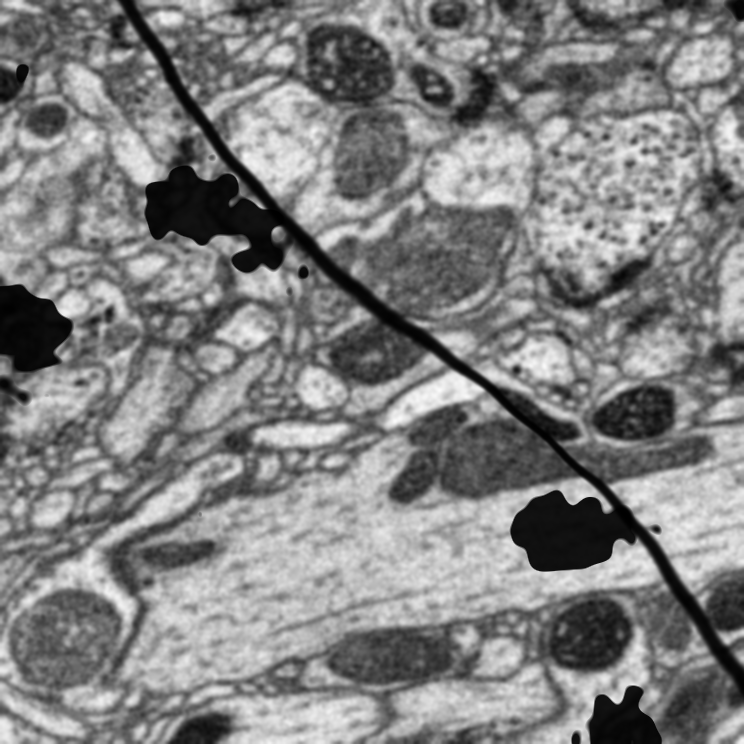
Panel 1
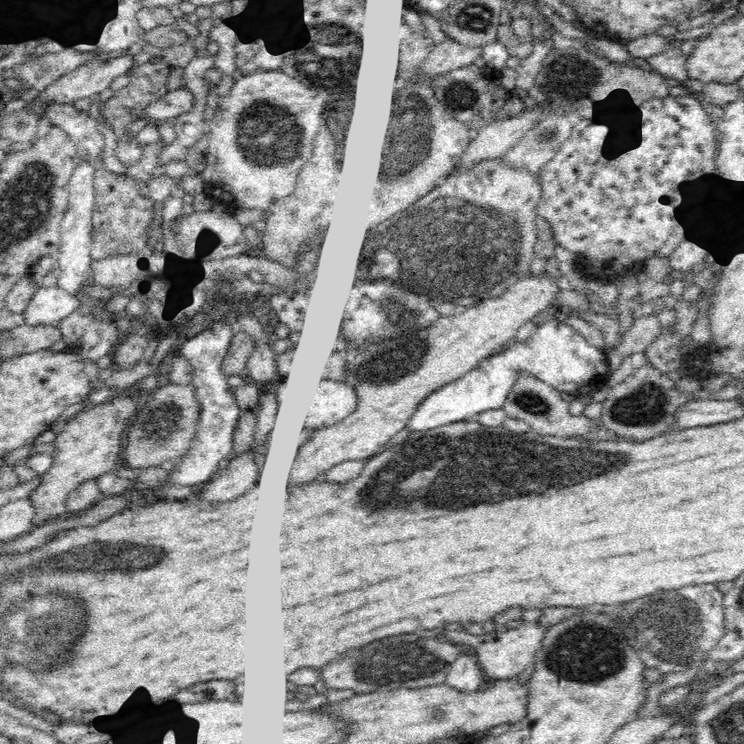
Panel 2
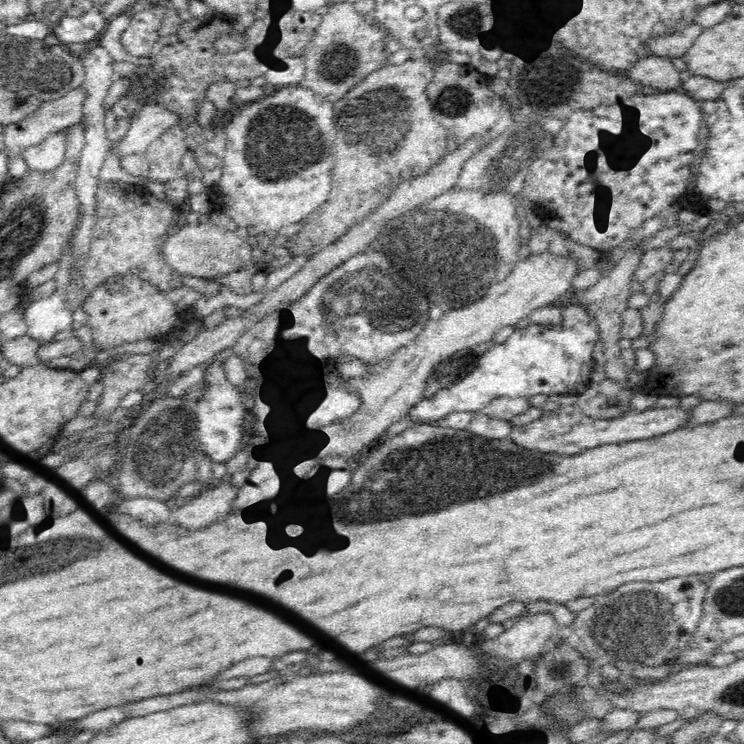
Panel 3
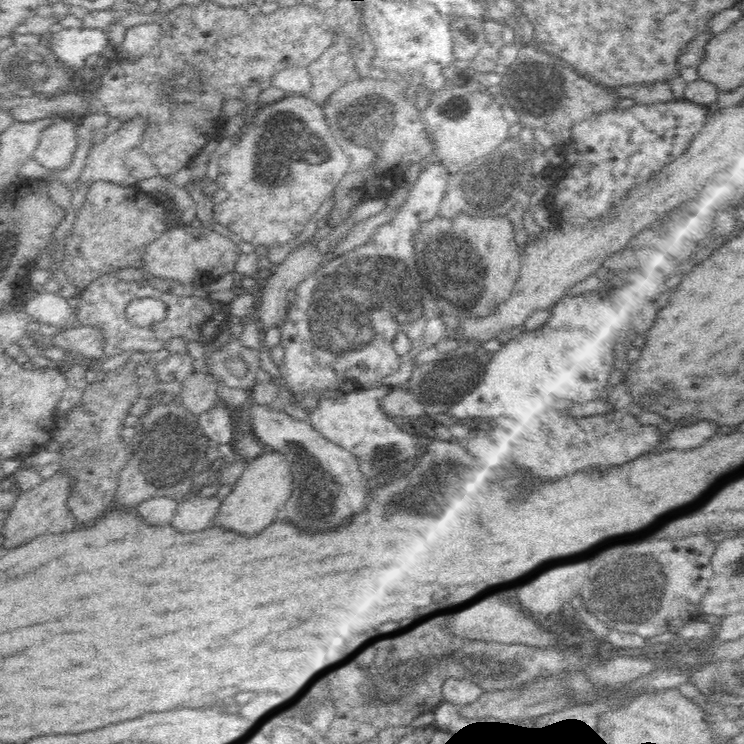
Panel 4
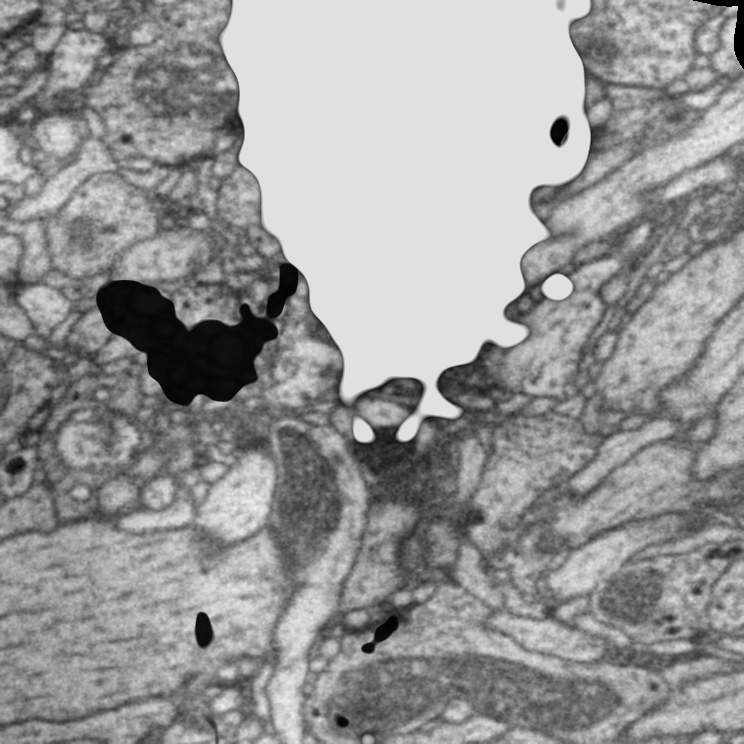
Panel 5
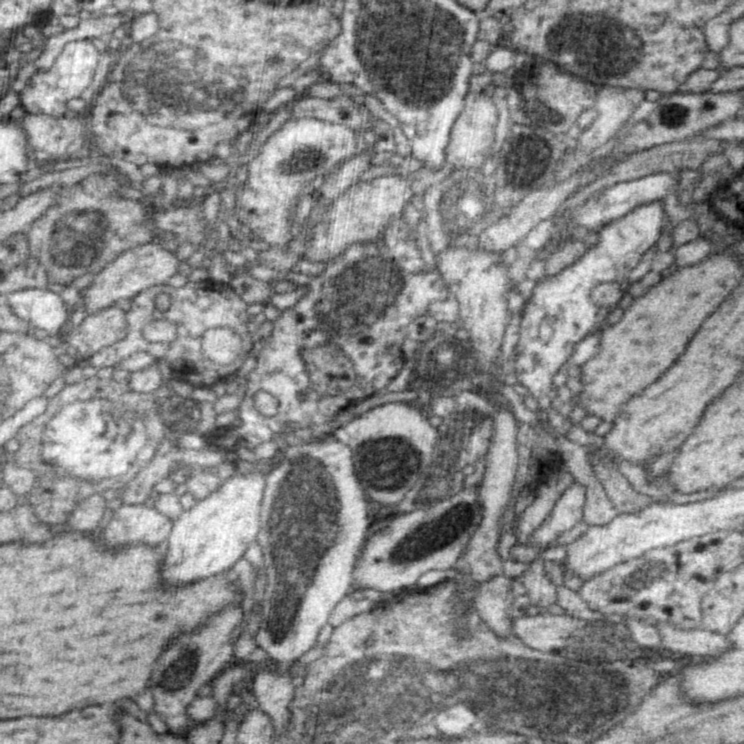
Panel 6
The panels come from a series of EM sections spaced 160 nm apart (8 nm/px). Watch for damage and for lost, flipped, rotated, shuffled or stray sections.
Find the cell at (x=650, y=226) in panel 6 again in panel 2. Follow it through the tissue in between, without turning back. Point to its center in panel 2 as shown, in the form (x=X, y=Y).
(x=559, y=356)

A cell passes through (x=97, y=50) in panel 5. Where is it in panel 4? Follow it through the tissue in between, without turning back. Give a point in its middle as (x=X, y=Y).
(x=71, y=46)

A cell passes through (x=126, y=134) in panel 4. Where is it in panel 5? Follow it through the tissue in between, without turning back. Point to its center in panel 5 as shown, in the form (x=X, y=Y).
(x=94, y=158)

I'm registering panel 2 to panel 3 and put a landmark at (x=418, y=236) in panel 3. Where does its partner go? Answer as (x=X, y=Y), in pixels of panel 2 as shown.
(x=432, y=233)

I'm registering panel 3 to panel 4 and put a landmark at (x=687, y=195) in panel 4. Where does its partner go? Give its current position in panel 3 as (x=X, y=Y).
(x=683, y=182)

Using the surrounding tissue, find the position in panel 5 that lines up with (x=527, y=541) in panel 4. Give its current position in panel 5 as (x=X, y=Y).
(x=514, y=529)

